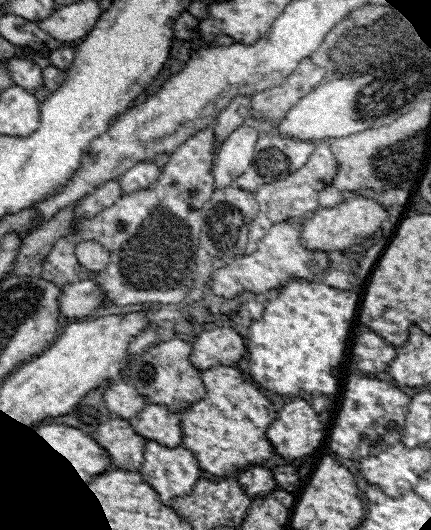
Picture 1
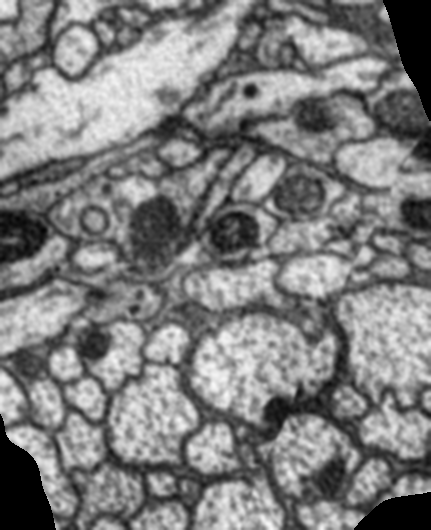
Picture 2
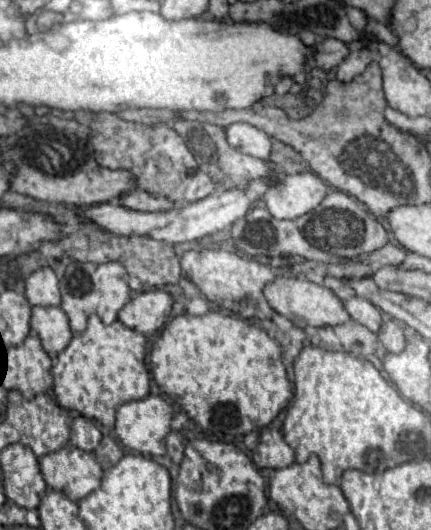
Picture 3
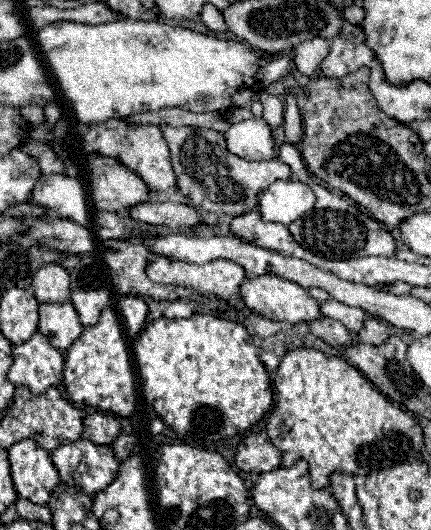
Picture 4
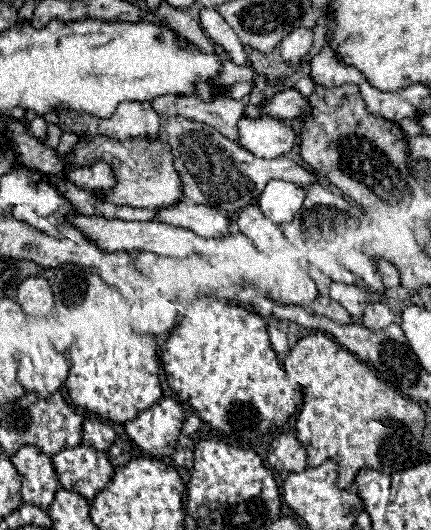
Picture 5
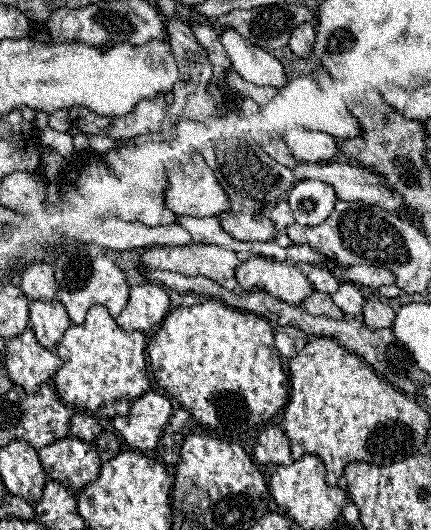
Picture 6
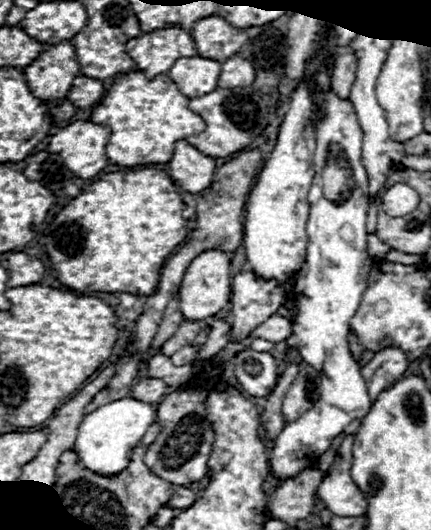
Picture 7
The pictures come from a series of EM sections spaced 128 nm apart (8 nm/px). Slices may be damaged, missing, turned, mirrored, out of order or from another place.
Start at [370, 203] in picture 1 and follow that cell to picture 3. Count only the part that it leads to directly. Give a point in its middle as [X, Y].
[308, 305]

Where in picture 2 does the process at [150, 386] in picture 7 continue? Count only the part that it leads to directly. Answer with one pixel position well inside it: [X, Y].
[422, 257]

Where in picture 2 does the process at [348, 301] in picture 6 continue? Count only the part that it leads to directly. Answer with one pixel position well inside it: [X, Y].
[383, 241]

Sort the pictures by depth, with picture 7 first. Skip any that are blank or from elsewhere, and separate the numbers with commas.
7, 6, 5, 4, 3, 2, 1

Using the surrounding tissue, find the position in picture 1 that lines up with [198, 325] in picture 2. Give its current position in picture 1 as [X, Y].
[237, 321]

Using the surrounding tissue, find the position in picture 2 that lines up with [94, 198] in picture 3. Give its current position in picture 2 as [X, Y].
[73, 261]

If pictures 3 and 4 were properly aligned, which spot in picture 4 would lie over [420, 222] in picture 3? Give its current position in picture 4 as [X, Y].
[415, 223]

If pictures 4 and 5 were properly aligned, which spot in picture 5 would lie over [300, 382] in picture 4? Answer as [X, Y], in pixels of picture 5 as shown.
[312, 370]

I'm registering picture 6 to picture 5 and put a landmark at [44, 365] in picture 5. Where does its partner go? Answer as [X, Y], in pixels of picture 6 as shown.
[34, 360]

